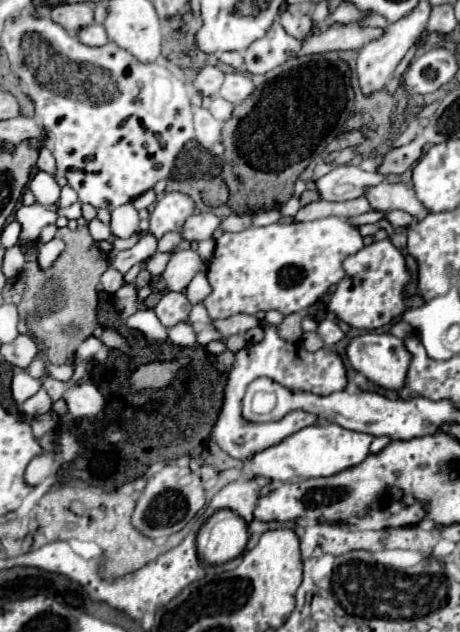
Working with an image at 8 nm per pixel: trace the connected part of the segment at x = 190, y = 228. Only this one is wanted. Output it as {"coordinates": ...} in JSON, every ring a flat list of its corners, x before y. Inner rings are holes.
{"coordinates":[[195,213,183,223,179,233,189,243,203,241,203,239,209,239,213,233,217,233,219,223,221,223,221,219,215,217,213,213]]}

